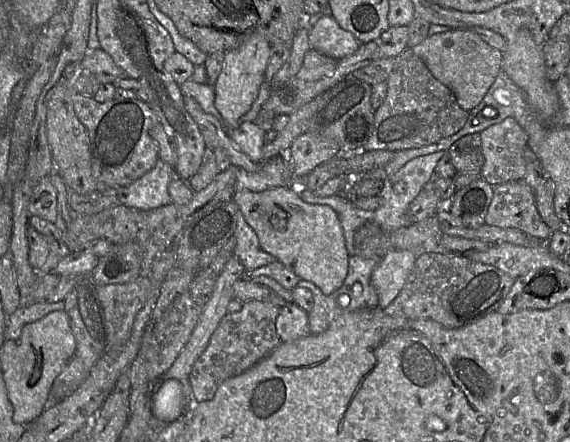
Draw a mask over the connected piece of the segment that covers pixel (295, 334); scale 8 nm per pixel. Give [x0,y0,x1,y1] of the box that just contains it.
[275,303,311,343]

